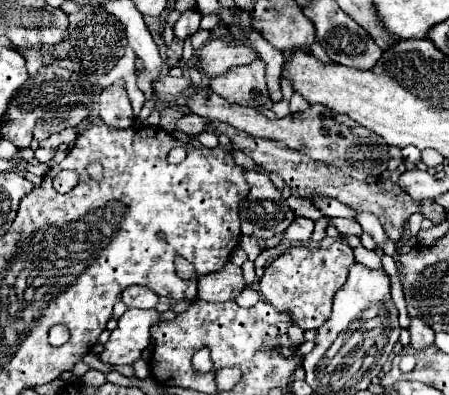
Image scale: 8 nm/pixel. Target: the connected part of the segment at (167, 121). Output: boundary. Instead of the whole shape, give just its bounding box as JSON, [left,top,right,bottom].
[161,109,183,133]

